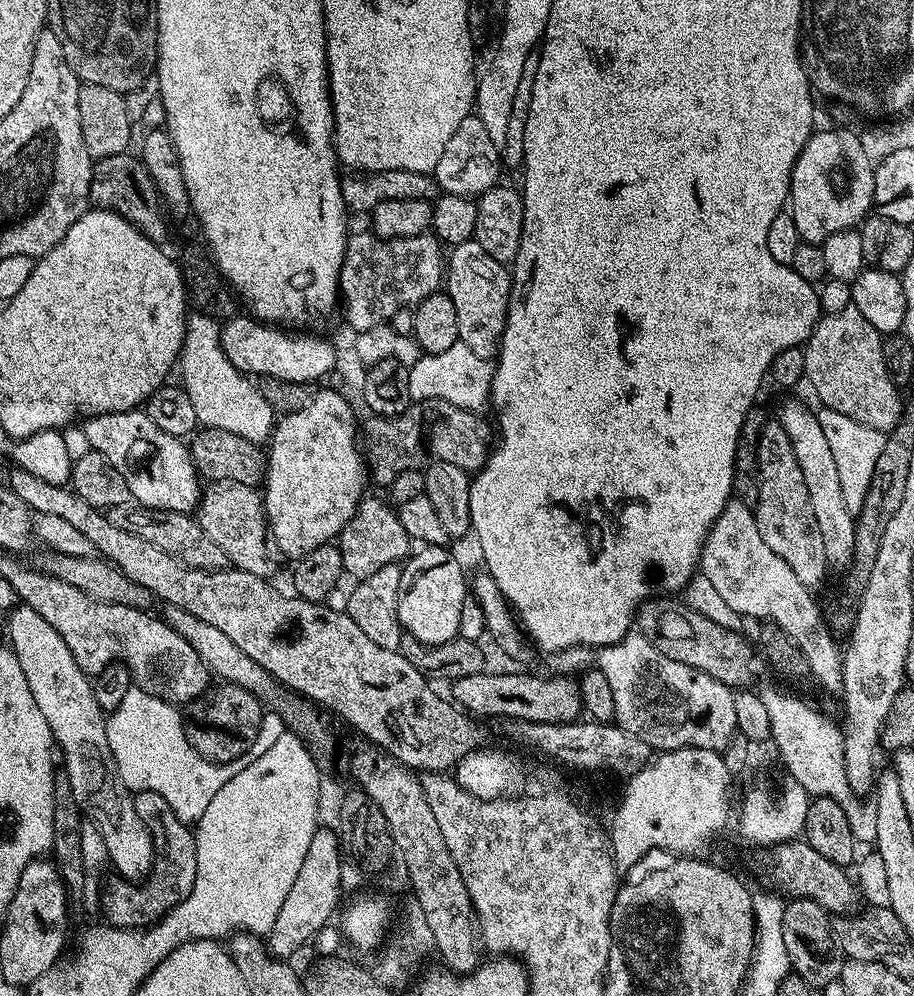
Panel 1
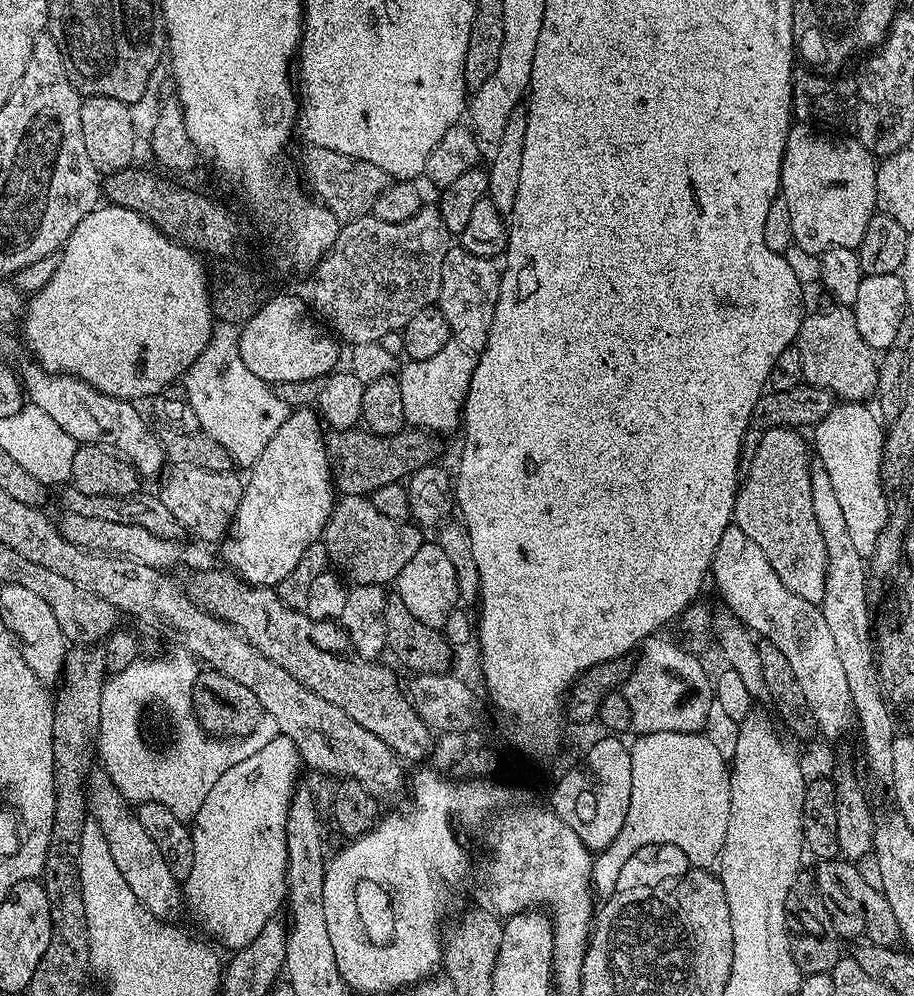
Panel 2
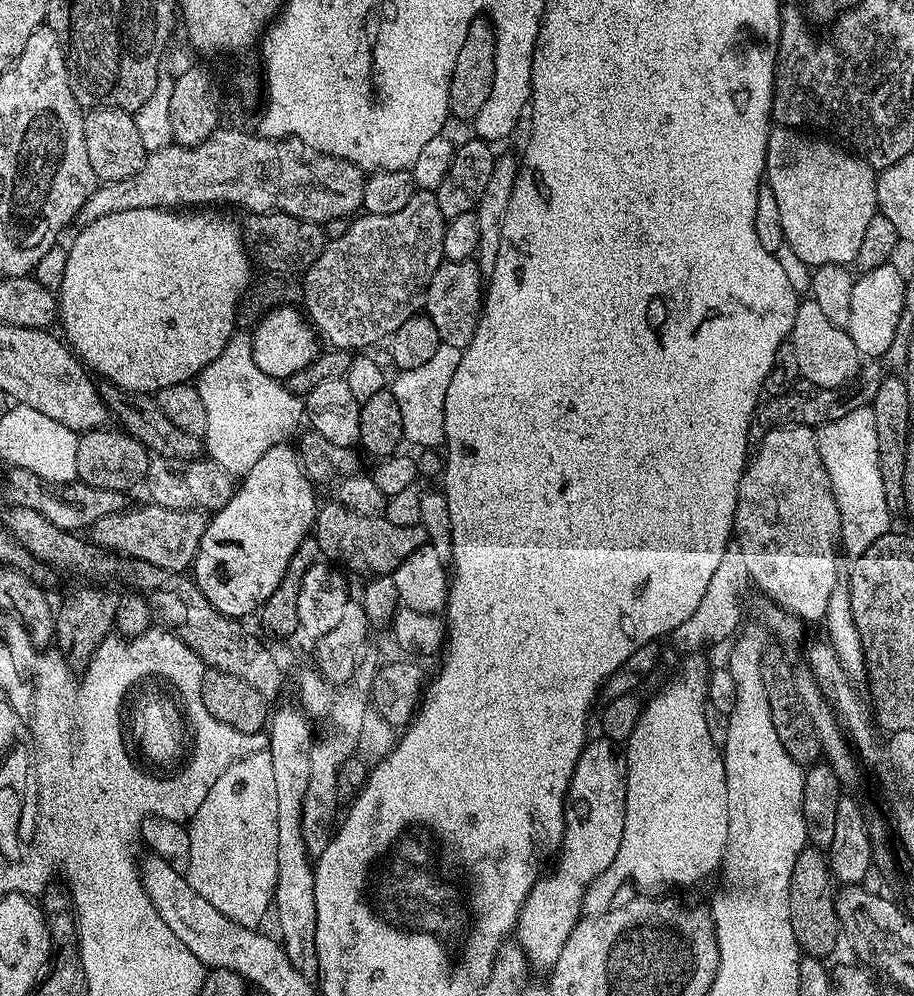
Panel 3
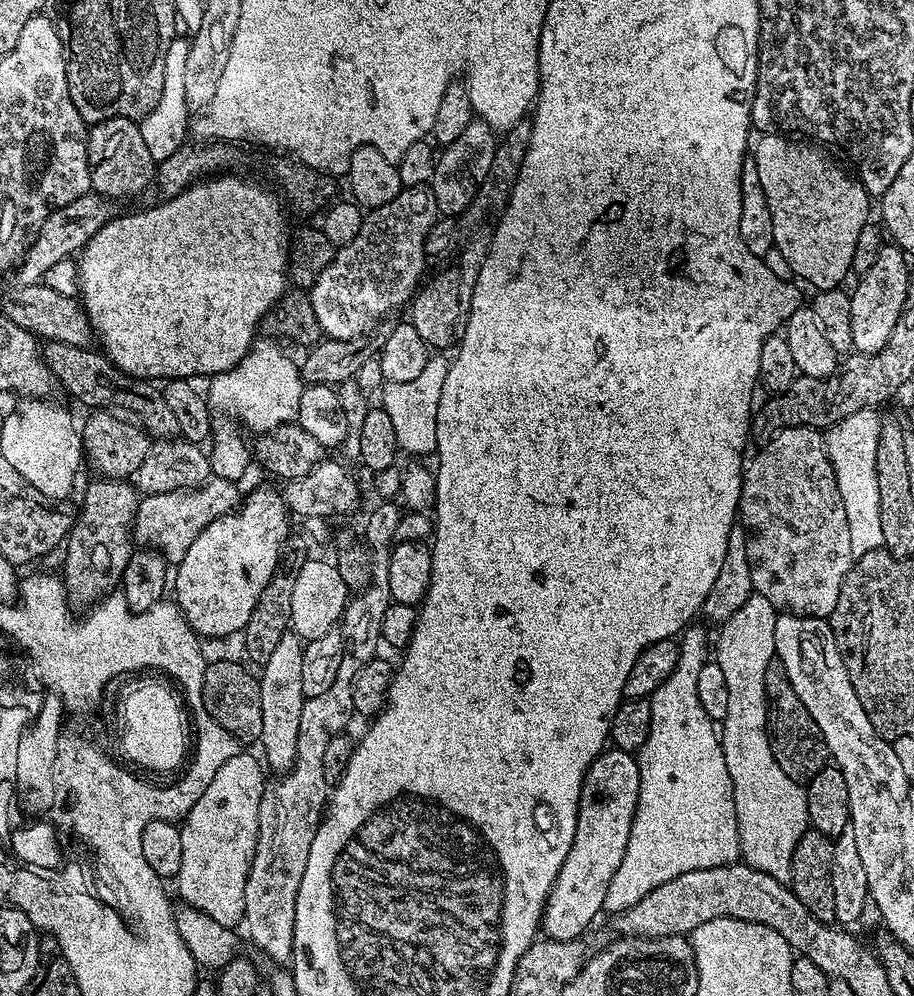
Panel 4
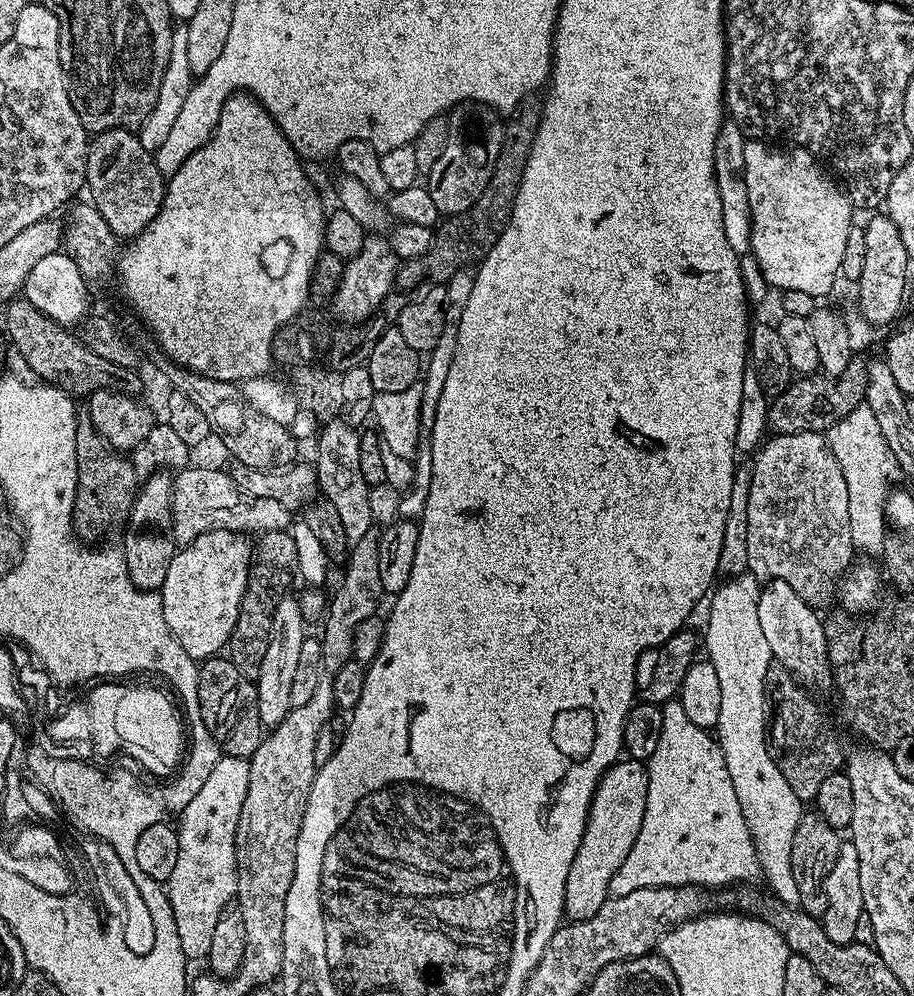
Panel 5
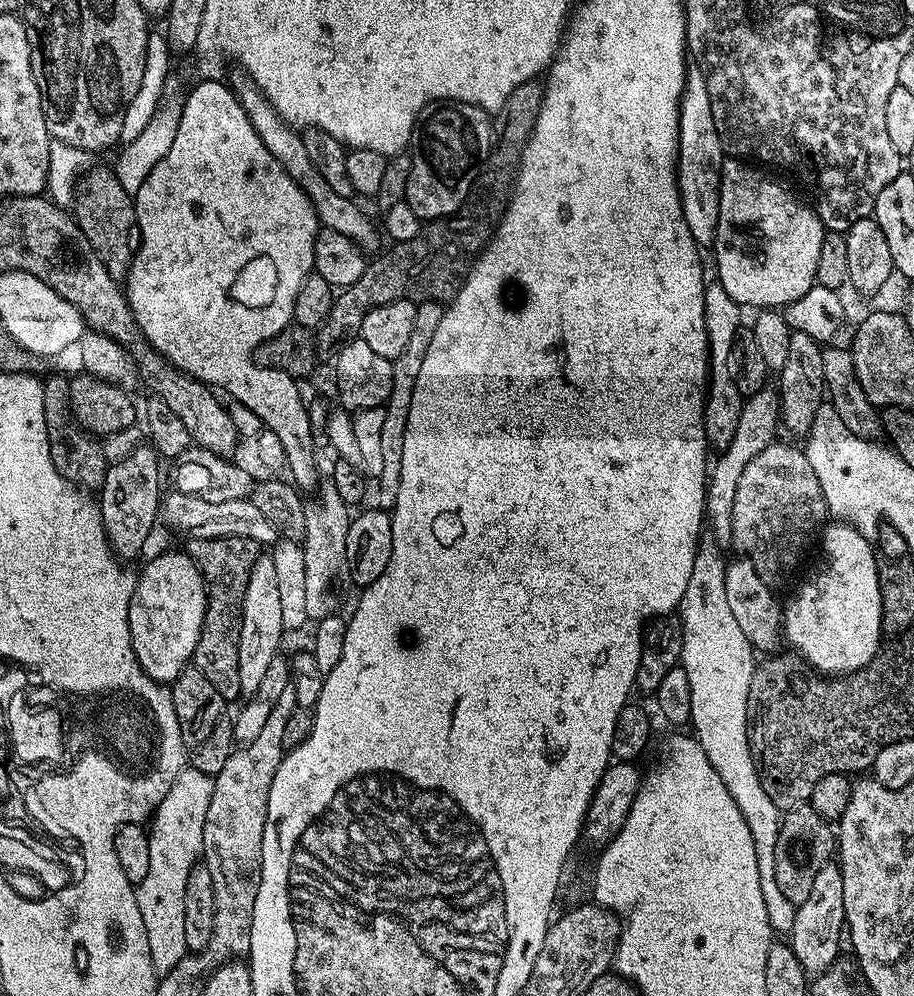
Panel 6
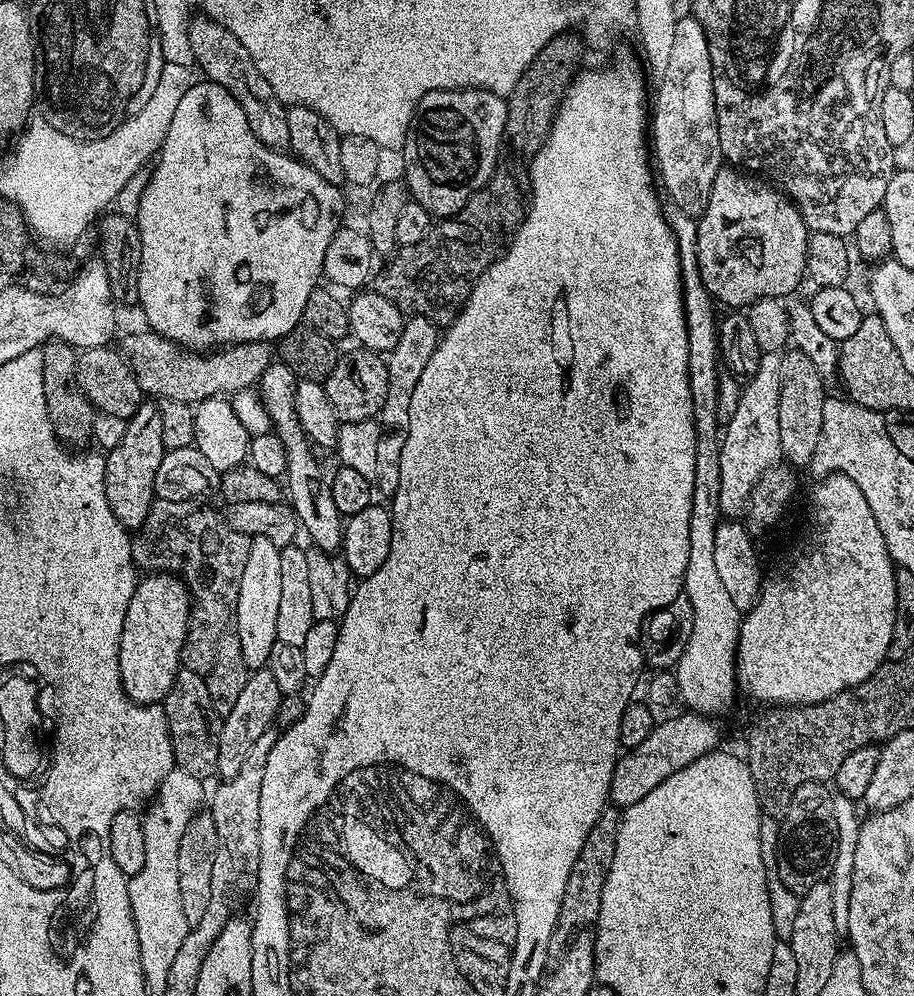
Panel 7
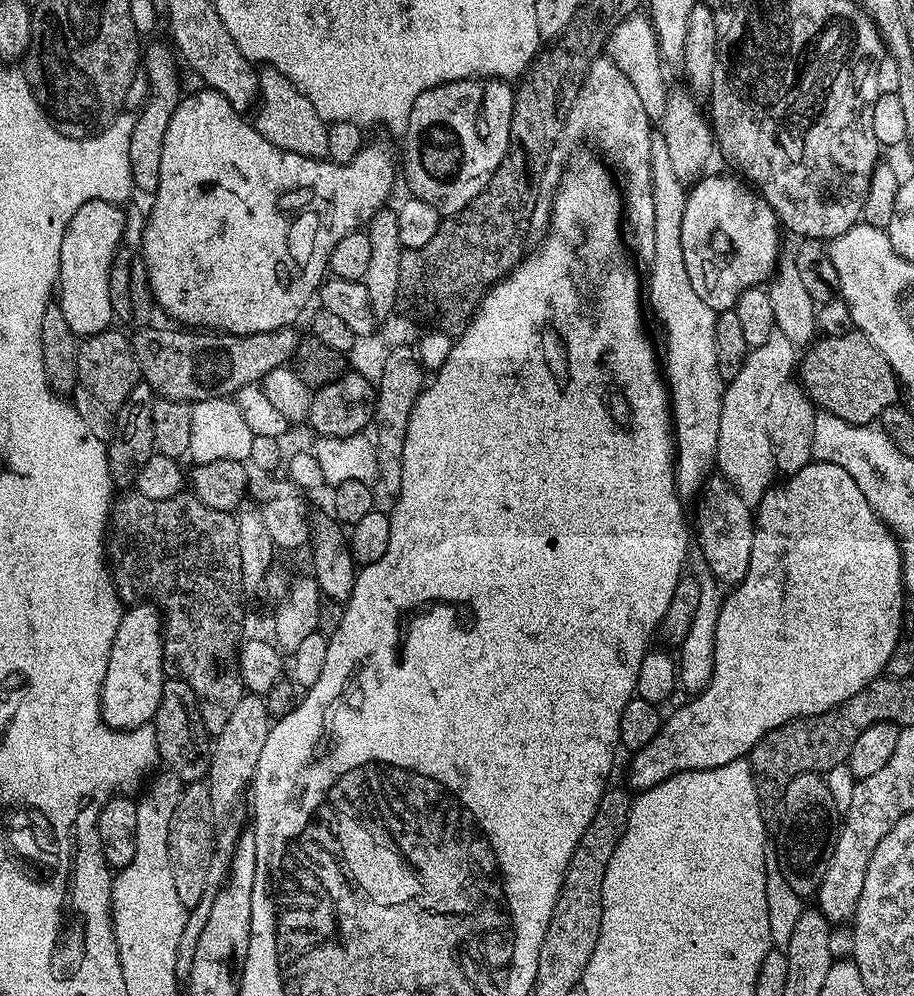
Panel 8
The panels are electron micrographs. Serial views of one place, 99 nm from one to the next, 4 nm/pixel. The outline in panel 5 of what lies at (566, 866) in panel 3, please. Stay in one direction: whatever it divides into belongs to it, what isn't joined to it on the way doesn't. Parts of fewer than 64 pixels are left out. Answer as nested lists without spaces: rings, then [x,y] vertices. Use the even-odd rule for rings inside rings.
[[[621,758],[600,775],[588,807],[582,842],[578,842],[578,854],[574,854],[570,874],[566,874],[564,914],[569,921],[594,918],[594,914],[610,898],[610,878],[618,874],[618,866],[626,862],[626,854],[632,849],[638,830],[642,830],[647,793],[648,769],[645,761]]]

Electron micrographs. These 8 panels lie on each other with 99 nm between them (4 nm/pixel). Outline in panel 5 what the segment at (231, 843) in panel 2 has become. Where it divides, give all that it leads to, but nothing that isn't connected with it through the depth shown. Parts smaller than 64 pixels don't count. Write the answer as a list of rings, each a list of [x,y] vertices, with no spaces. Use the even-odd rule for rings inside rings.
[[[227,754],[221,755],[220,761],[214,766],[214,770],[210,773],[210,778],[206,778],[206,782],[202,782],[202,790],[195,794],[184,811],[179,813],[178,820],[178,862],[174,865],[174,874],[170,874],[170,878],[166,881],[166,891],[168,894],[168,901],[172,903],[172,913],[174,914],[174,935],[176,940],[180,943],[180,948],[188,956],[201,955],[202,950],[207,950],[211,944],[211,938],[214,935],[214,928],[218,924],[222,915],[225,914],[226,909],[233,903],[236,894],[236,861],[238,859],[238,849],[236,847],[236,825],[235,821],[240,819],[242,814],[243,803],[246,802],[246,790],[250,786],[250,766],[248,760],[242,756],[230,756]]]

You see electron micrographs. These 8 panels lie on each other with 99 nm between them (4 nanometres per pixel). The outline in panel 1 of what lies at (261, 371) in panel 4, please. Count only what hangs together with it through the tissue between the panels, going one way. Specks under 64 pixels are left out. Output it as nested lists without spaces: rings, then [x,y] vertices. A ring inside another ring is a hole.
[[[193,311],[185,317],[183,346],[178,361],[182,386],[203,427],[230,430],[248,441],[265,443],[271,437],[276,414],[263,398],[259,387],[226,358],[220,330],[219,321],[212,316]]]

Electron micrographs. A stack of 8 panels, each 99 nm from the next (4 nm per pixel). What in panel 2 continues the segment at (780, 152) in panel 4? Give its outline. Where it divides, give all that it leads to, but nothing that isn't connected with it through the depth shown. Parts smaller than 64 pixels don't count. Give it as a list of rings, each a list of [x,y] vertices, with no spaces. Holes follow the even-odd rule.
[[[796,122],[787,129],[788,138],[786,140],[786,150],[782,154],[782,174],[780,175],[780,194],[779,199],[786,202],[786,210],[790,210],[790,230],[794,243],[806,251],[817,254],[830,250],[831,247],[848,247],[859,249],[862,242],[862,234],[866,234],[866,225],[870,223],[870,218],[876,215],[876,165],[877,157],[868,152],[857,140],[851,138],[840,138],[844,140],[831,140],[828,136],[823,136],[820,132],[813,132],[811,125],[804,122]]]

